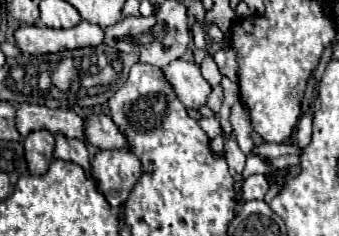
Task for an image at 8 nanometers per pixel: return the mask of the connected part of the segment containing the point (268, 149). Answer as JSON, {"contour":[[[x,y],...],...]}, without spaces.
{"contour":[[[272,143],[258,145],[254,153],[261,158],[277,158],[282,155],[282,147],[272,146]]]}

